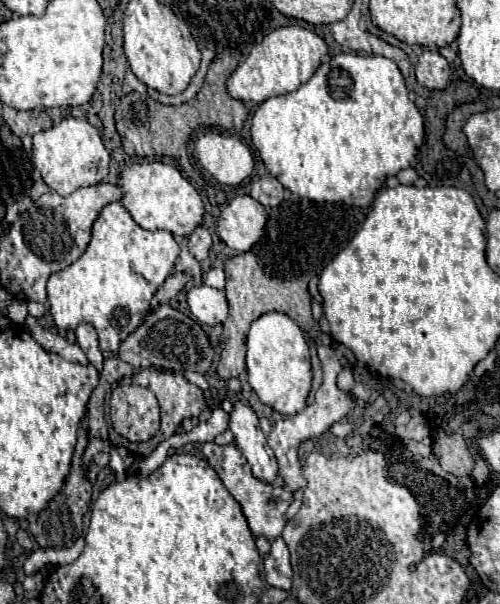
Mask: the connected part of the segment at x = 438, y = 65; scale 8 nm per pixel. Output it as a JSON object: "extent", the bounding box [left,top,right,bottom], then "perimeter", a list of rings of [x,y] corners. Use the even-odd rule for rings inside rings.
{"extent":[415,50,450,90],"perimeter":[[[424,50],[415,65],[415,75],[418,84],[428,90],[442,90],[450,82],[450,66],[440,52]]]}

